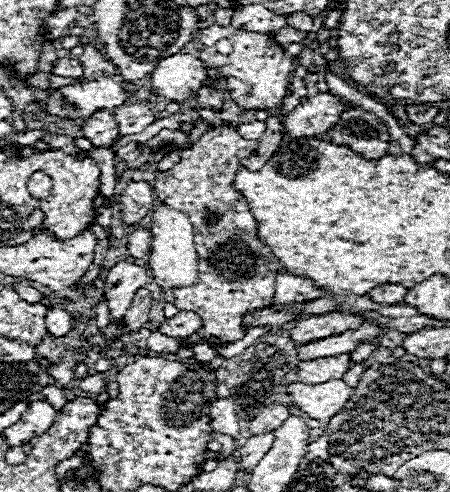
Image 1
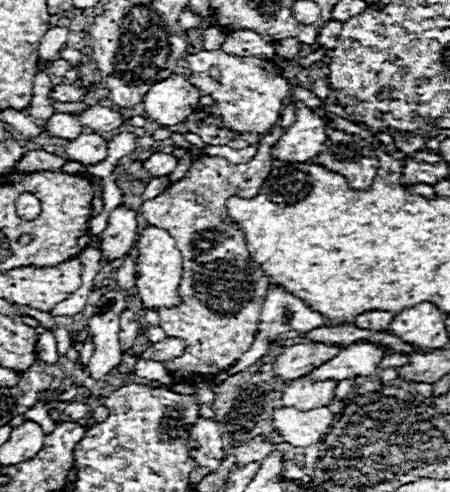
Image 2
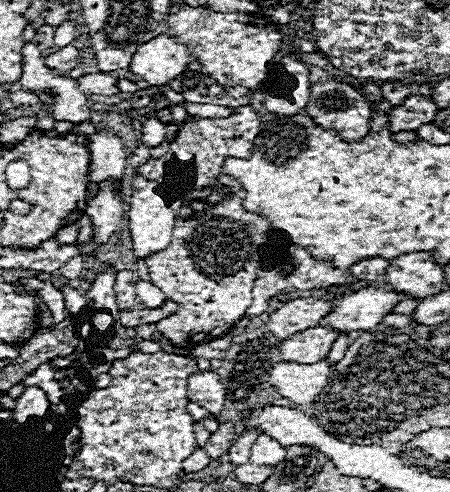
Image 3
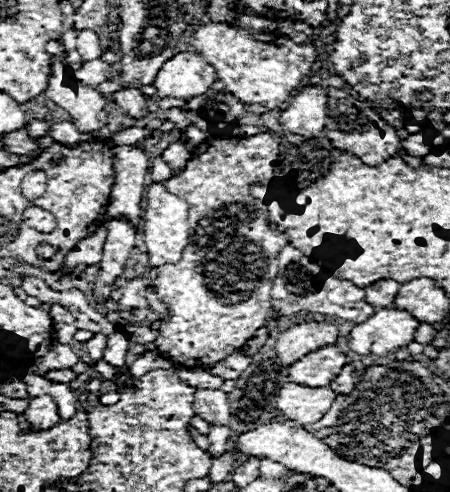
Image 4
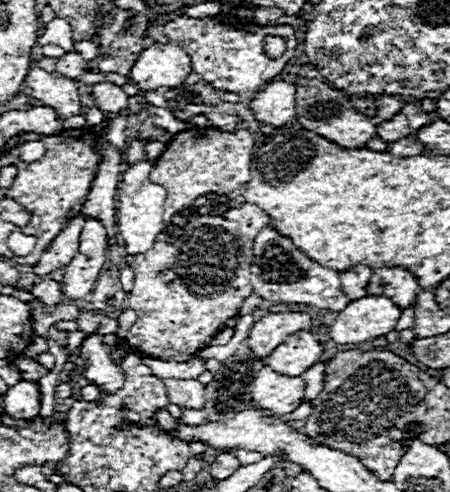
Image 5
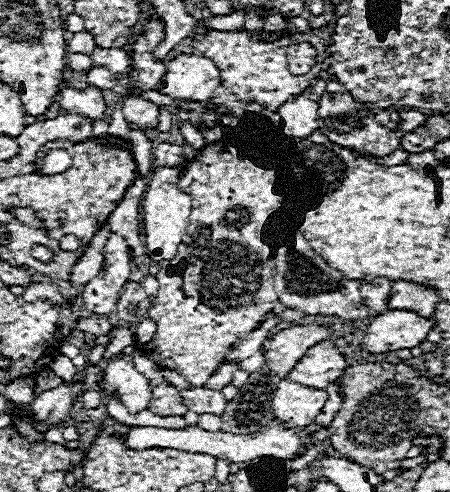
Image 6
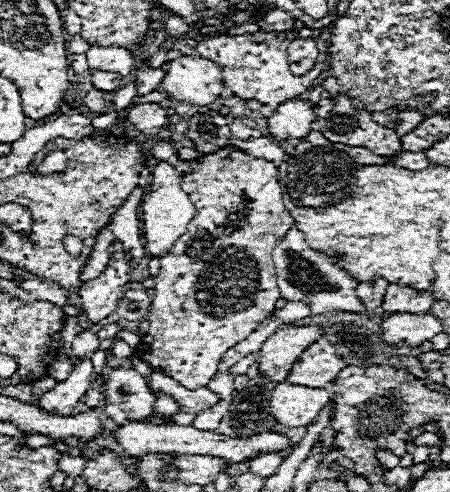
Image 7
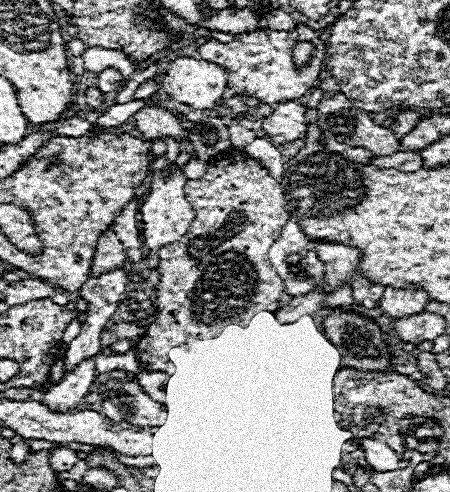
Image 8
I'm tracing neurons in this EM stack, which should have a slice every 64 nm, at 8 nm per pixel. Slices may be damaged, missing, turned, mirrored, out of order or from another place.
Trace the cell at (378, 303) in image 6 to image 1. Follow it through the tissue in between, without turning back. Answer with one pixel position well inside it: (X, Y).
(387, 294)

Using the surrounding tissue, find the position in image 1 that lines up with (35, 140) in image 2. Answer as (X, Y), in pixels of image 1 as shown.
(45, 117)

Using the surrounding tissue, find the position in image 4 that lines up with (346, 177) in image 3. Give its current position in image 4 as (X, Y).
(364, 201)

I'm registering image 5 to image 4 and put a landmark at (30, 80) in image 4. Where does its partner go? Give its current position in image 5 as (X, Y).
(4, 71)

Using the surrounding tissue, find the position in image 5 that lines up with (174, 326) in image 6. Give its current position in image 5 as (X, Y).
(150, 316)

